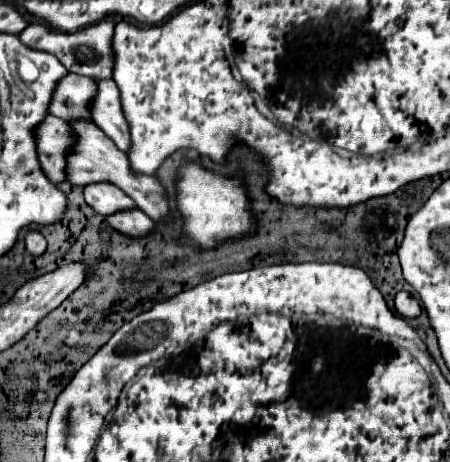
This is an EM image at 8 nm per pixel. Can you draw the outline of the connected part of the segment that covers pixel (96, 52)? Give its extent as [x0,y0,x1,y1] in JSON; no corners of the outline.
[19,20,115,80]

